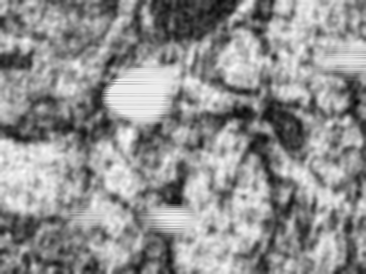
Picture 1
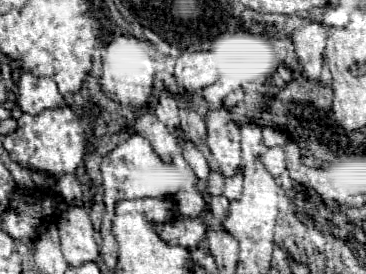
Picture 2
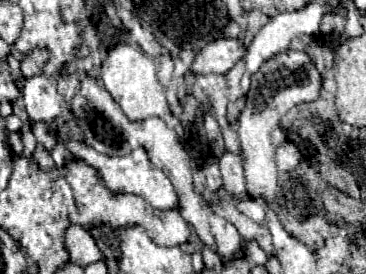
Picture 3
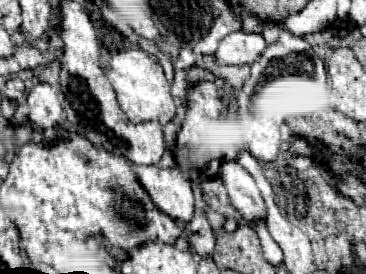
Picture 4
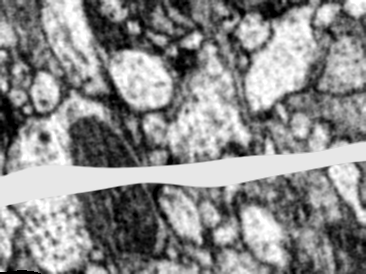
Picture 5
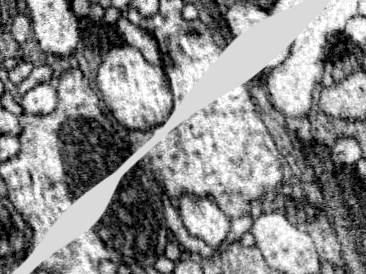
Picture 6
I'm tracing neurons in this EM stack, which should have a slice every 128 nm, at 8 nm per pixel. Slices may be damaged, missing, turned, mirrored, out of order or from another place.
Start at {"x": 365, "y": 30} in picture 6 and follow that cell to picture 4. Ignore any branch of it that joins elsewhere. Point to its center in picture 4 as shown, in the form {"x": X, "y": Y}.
{"x": 362, "y": 12}

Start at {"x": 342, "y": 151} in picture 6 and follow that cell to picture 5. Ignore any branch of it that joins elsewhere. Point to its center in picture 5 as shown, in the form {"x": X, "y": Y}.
{"x": 322, "y": 135}

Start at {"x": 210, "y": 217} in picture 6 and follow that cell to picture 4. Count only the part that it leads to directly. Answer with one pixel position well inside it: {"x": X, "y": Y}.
{"x": 170, "y": 190}

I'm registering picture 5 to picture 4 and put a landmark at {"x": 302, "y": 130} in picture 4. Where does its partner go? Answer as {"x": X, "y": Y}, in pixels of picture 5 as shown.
{"x": 301, "y": 115}

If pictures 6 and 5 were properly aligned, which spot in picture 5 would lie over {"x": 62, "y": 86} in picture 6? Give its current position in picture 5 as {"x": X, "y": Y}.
{"x": 68, "y": 79}

